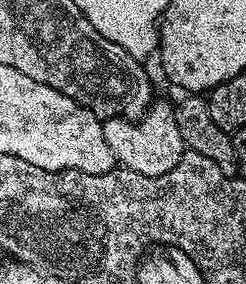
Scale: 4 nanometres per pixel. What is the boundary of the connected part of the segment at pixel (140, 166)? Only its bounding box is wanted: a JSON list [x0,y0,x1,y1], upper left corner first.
[103,100,185,176]

